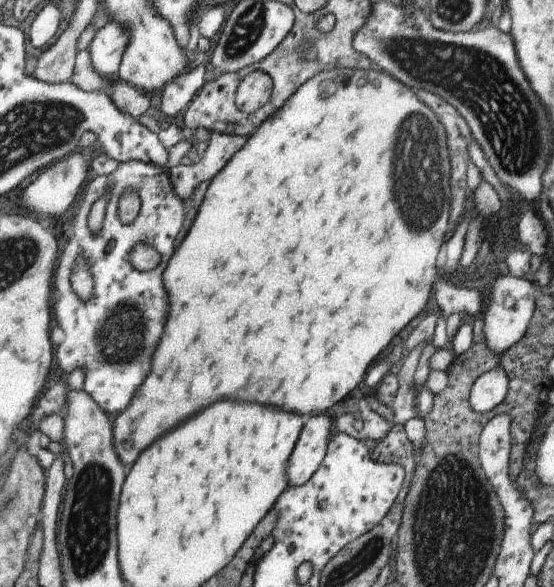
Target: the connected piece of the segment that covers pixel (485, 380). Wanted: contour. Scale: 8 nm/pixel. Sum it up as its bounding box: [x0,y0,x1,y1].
[470,367,509,414]

